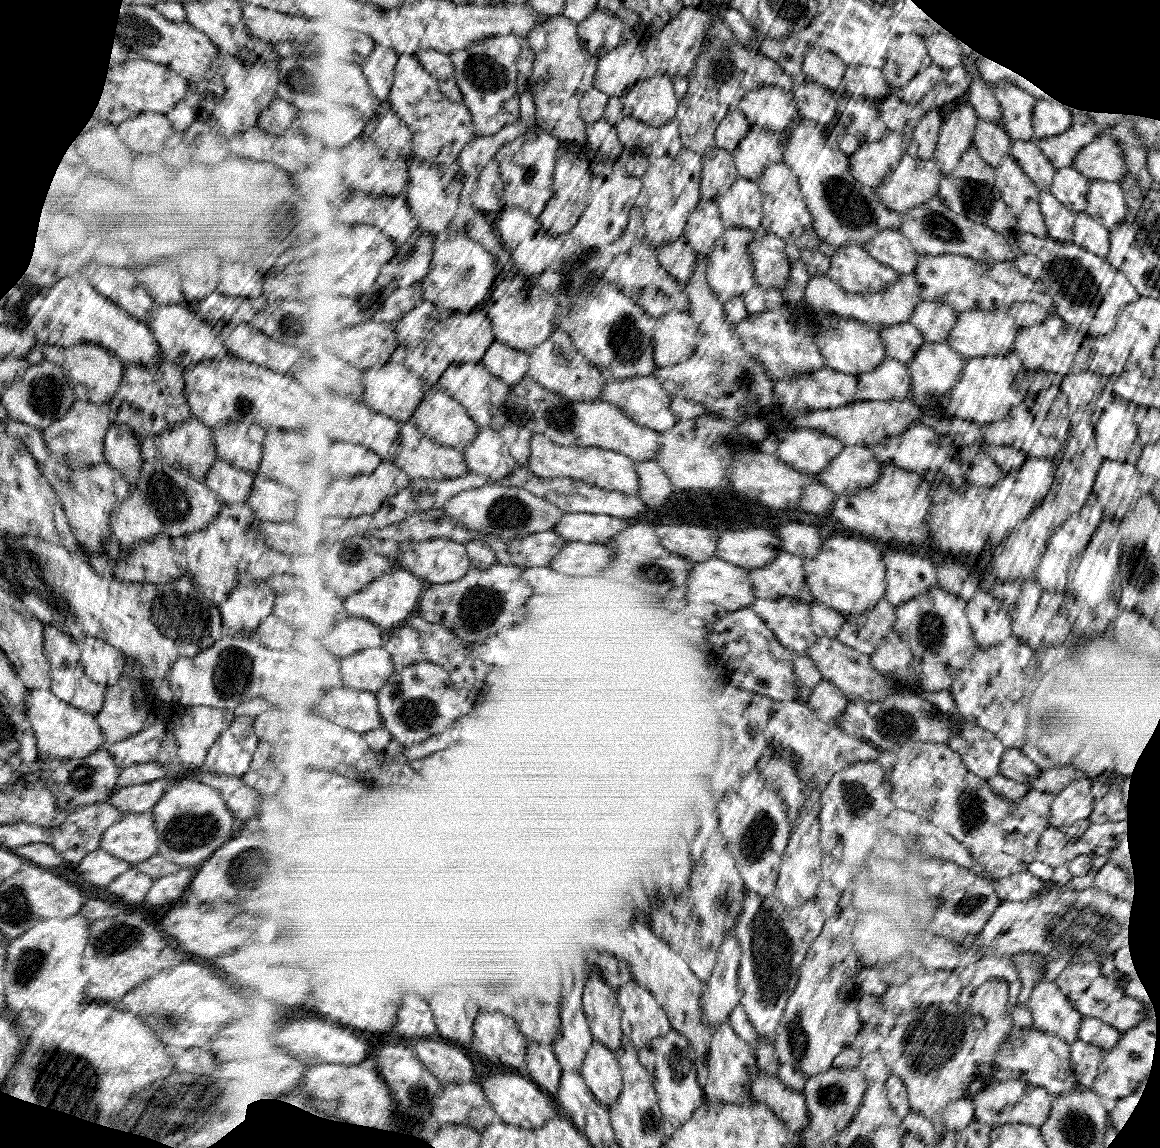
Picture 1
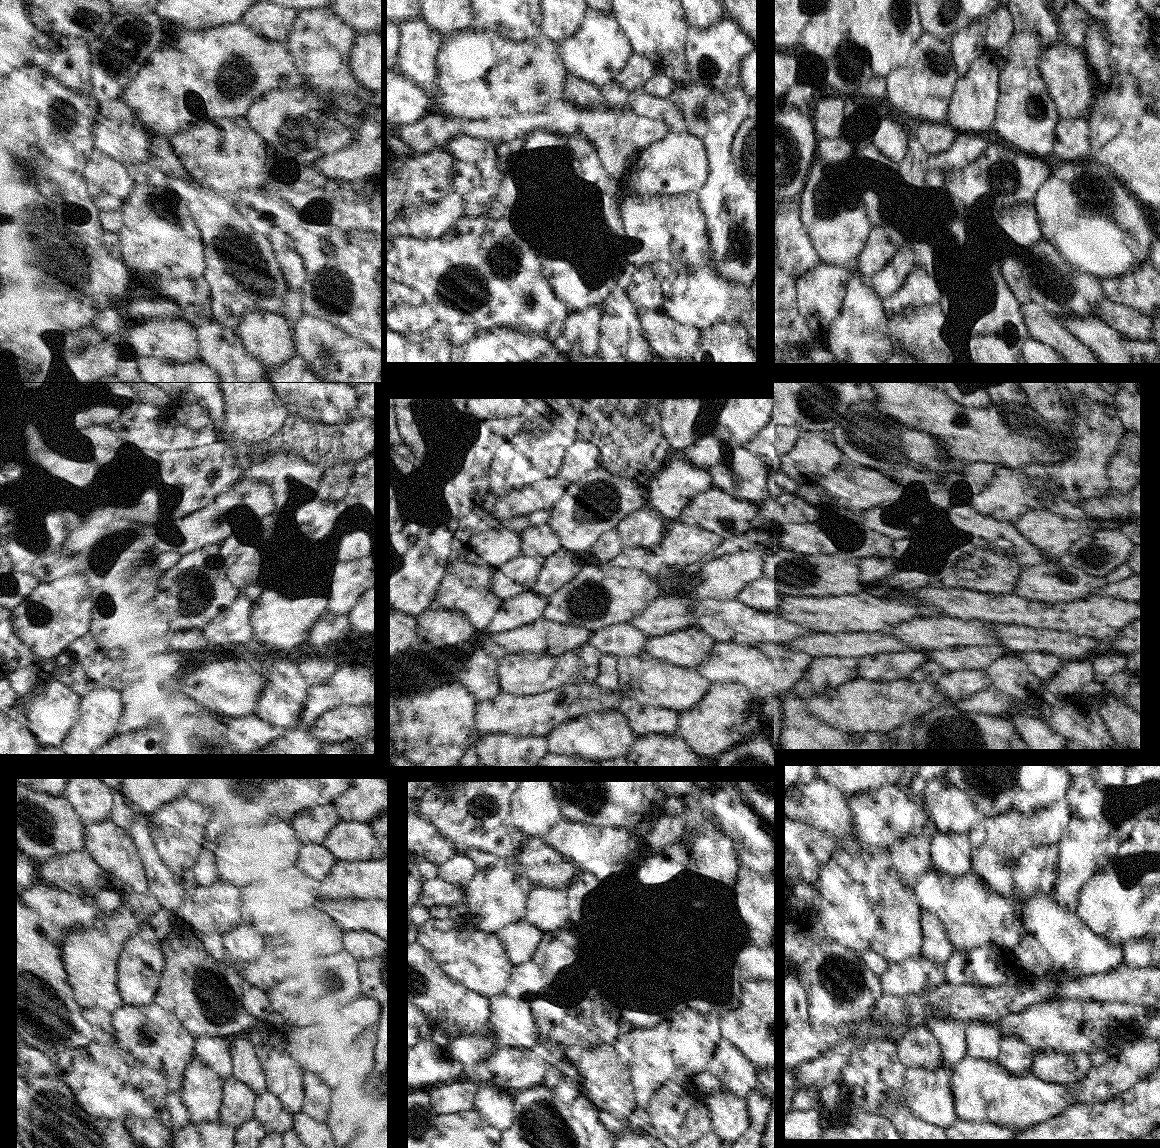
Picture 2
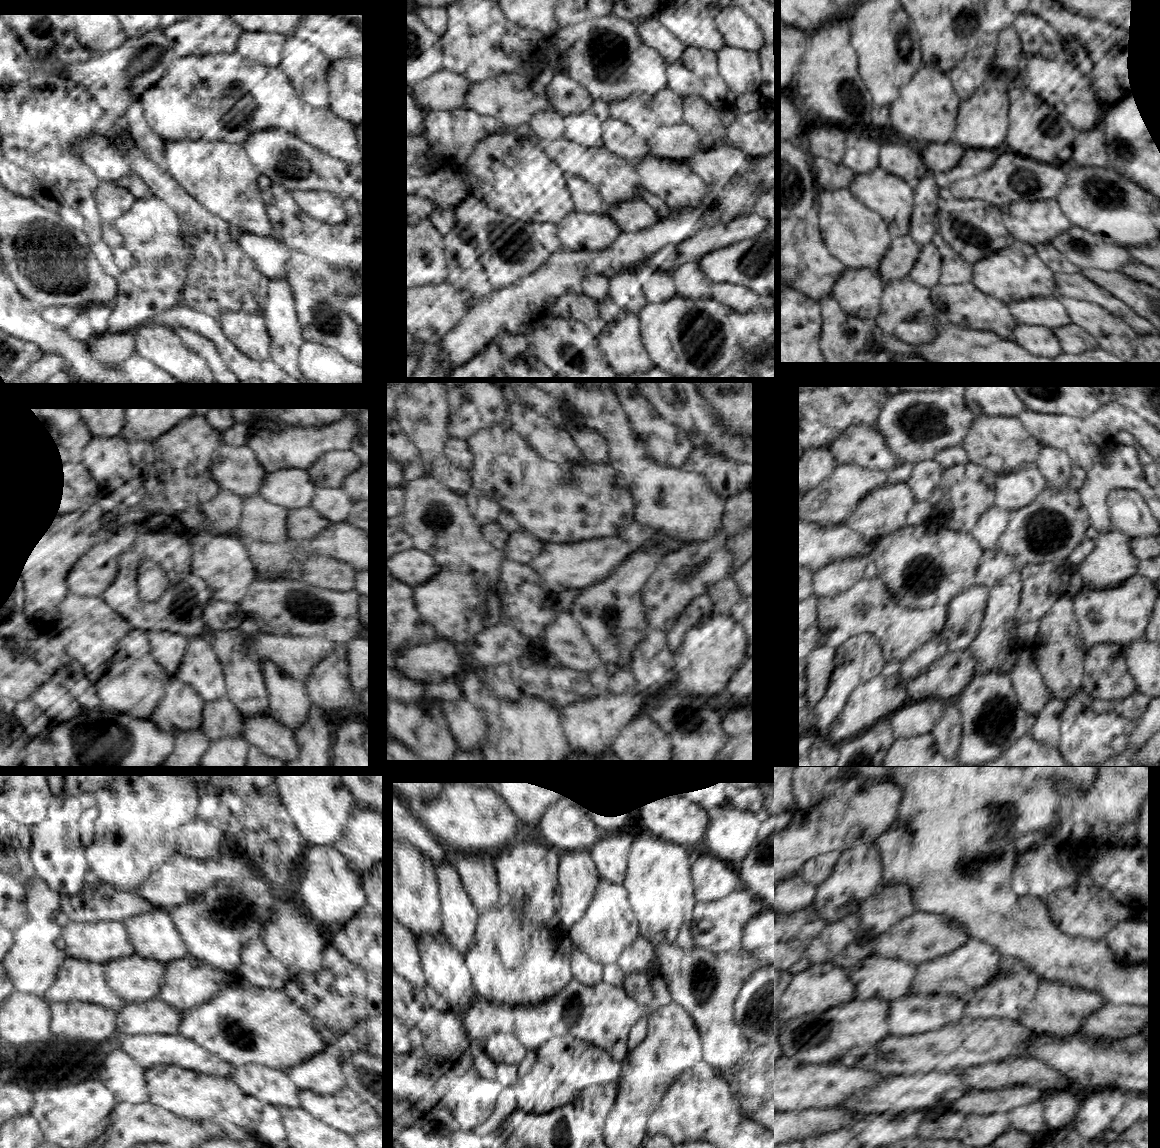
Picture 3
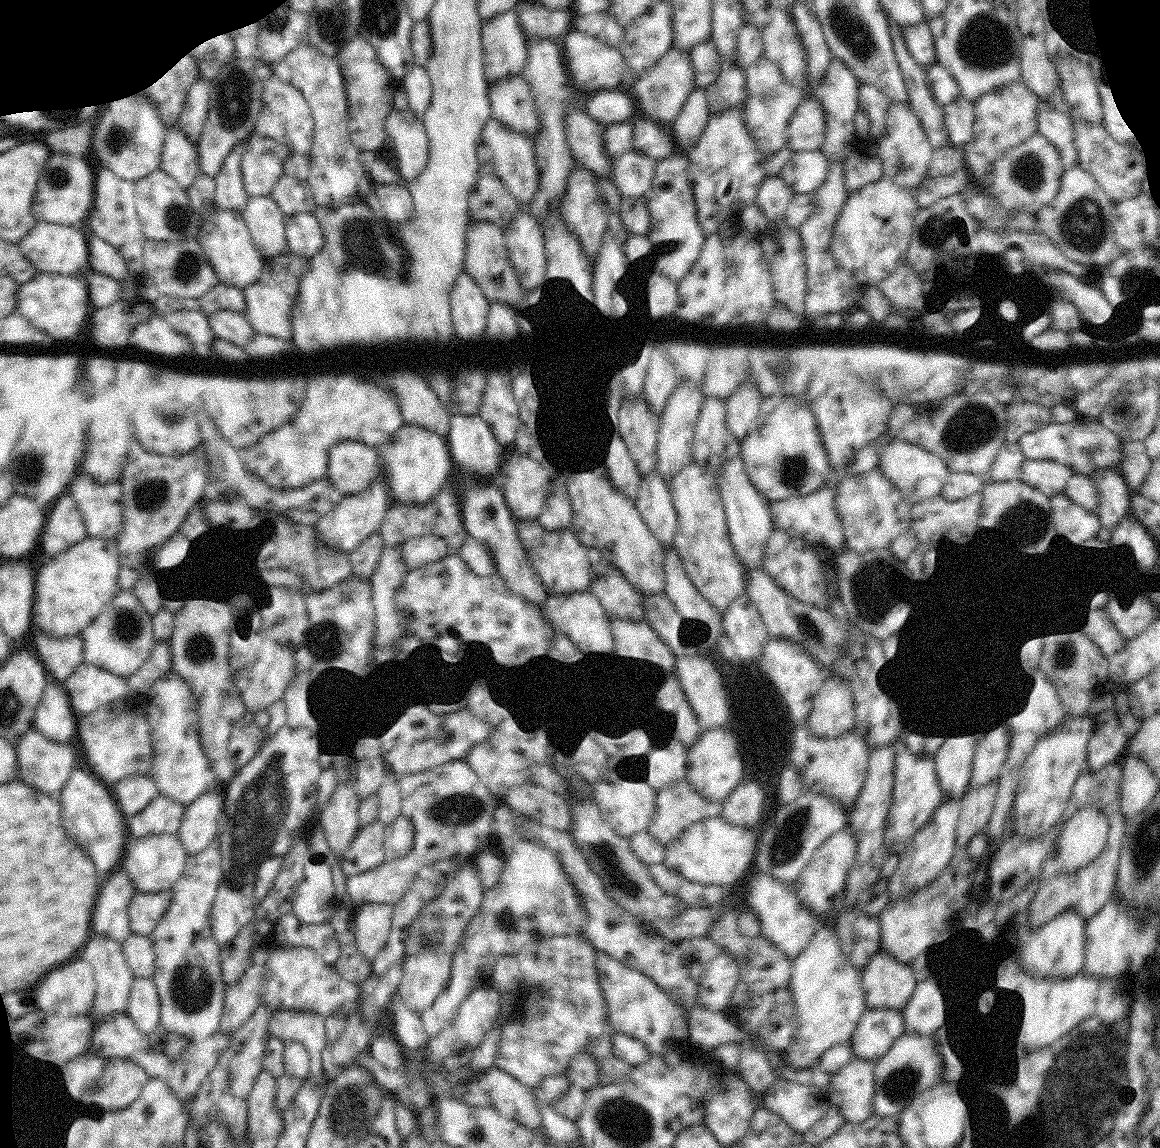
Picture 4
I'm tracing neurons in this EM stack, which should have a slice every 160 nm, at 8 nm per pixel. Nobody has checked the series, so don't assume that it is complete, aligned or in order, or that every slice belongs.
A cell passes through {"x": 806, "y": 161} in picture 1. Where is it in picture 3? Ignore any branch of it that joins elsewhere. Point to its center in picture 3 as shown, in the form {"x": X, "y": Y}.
{"x": 861, "y": 607}

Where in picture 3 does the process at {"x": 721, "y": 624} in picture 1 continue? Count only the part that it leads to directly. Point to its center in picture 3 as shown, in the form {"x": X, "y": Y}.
{"x": 5, "y": 899}

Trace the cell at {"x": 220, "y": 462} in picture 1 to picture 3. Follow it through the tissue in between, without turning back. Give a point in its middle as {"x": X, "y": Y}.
{"x": 879, "y": 979}

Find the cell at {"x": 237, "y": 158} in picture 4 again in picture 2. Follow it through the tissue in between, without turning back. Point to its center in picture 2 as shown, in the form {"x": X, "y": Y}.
{"x": 1040, "y": 324}

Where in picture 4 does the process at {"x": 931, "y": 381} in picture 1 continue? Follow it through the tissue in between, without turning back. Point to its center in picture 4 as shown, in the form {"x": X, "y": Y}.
{"x": 955, "y": 757}

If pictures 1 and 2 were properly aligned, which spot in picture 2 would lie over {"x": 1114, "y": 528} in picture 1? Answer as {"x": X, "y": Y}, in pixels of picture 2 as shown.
{"x": 54, "y": 745}

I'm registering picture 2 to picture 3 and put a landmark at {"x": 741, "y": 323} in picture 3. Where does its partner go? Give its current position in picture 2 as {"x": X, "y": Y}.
{"x": 1064, "y": 1090}

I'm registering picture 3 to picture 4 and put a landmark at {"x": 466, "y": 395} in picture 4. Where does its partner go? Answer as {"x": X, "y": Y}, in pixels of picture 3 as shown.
{"x": 376, "y": 897}

